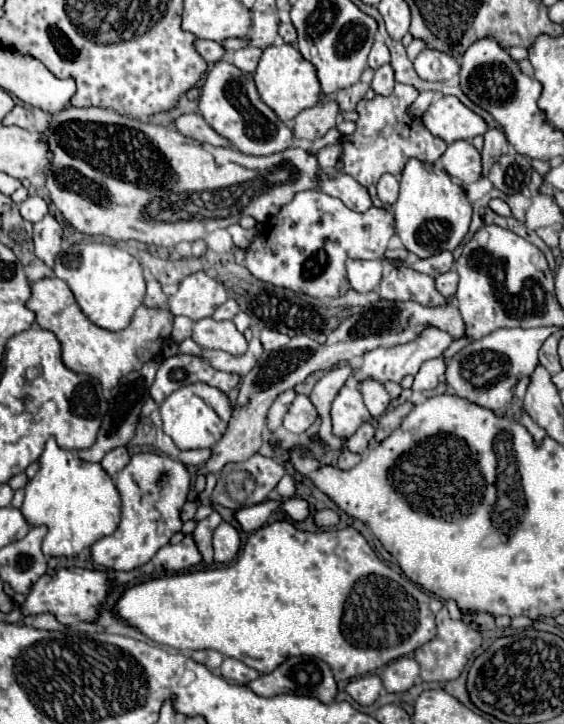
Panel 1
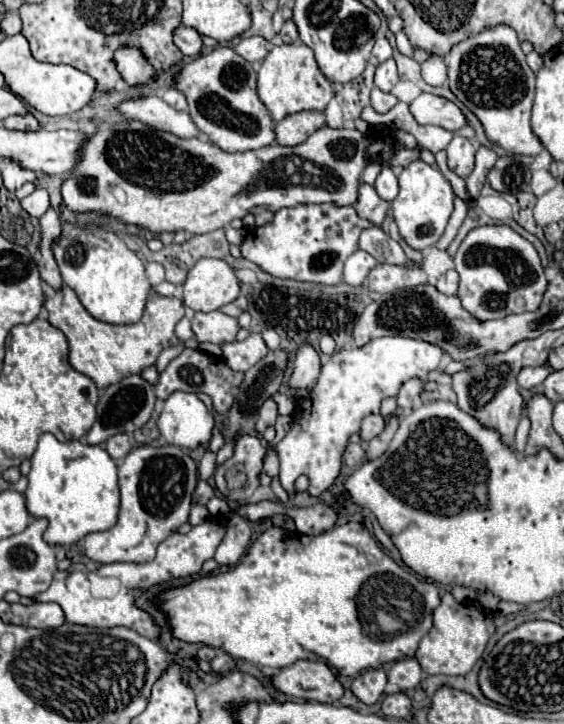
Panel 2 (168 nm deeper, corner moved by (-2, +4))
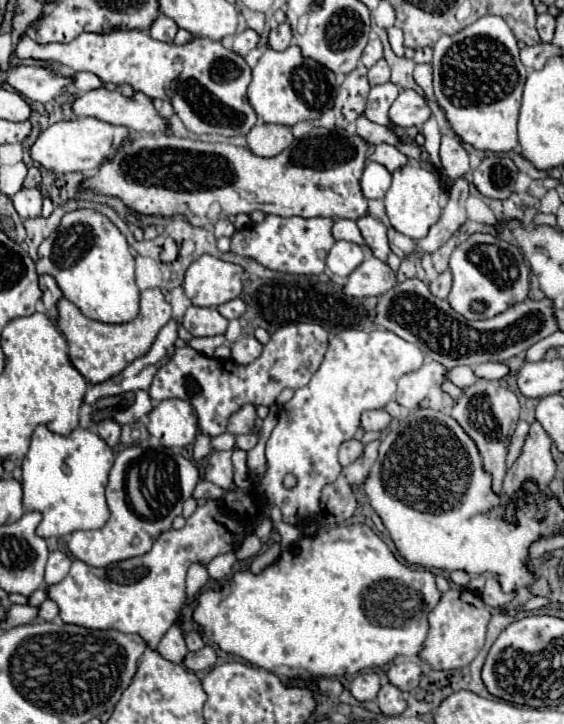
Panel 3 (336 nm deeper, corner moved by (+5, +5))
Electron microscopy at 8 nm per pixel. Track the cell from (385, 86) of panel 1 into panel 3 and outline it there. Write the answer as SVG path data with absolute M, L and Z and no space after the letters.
M378 60L370 70L368 70L368 80L372 86L384 84L390 80L390 68L386 64L386 60Z

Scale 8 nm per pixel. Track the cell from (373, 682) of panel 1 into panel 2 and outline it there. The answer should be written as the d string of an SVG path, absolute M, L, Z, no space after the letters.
M369 669L365 673L361 673L359 677L353 679L351 691L365 703L365 705L373 705L385 689L387 683L387 675L383 669Z

